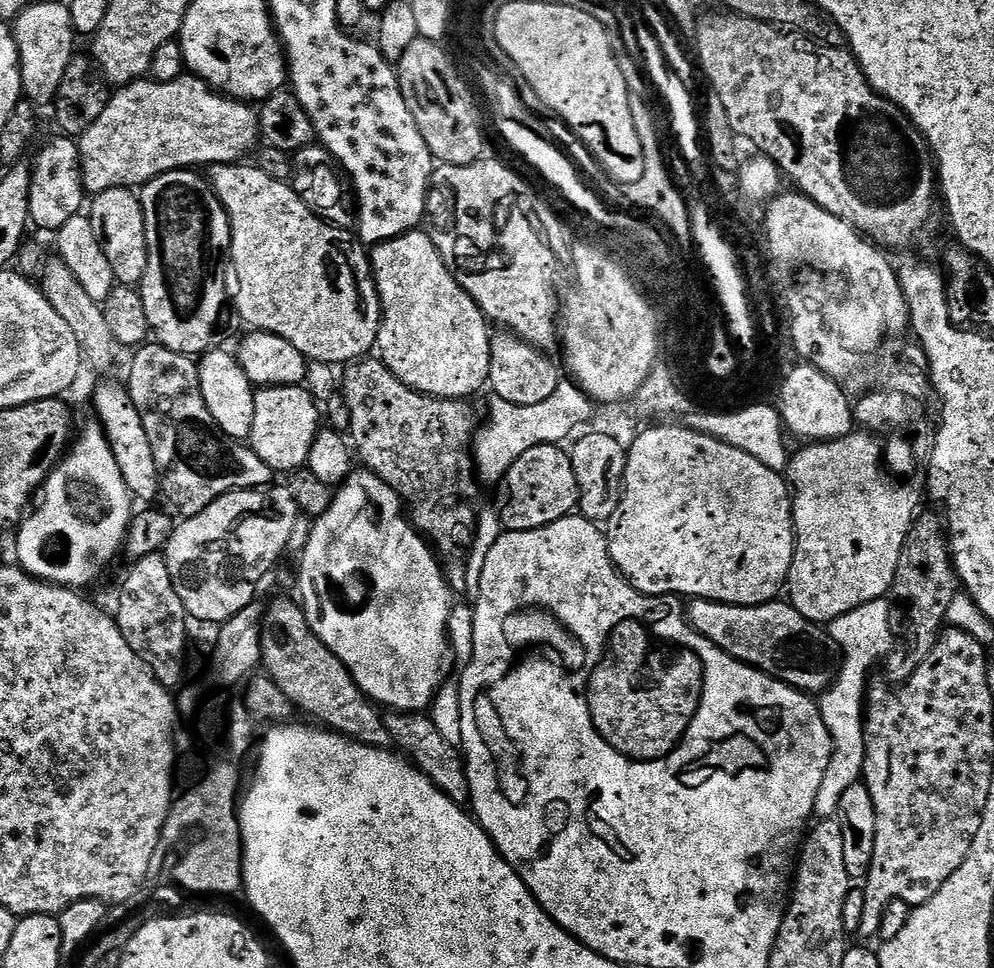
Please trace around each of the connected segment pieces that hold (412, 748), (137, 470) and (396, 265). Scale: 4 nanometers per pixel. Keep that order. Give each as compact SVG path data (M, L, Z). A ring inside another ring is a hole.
M389 711L384 716L384 725L390 734L392 744L397 749L404 748L405 753L403 752L403 755L415 767L419 768L423 775L428 777L437 792L444 793L453 805L464 806L469 803L468 773L461 749L449 744L445 738L442 738L442 734L439 733L431 715L419 712Z
M123 383L100 384L92 396L92 404L100 415L98 423L106 434L110 450L114 450L114 462L118 462L118 470L122 470L122 478L128 491L137 501L159 497L162 492L162 481L156 471L154 450L150 450L150 438L146 438L142 414L138 414L127 387Z
M427 231L407 232L371 249L372 276L380 295L380 333L375 351L378 359L410 390L443 400L468 400L488 383L490 374L490 321L484 311L462 290L444 265L440 251Z

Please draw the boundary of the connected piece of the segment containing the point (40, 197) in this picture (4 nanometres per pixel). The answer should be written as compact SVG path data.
M63 134L57 135L57 140L52 140L36 156L36 164L31 165L32 185L30 186L30 210L28 215L31 223L40 228L45 228L49 234L55 234L60 231L70 218L81 215L83 206L86 204L86 193L82 174L80 173L80 146L75 139L69 138Z

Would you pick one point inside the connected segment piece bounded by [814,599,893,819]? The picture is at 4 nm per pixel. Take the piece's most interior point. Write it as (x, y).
(864, 636)

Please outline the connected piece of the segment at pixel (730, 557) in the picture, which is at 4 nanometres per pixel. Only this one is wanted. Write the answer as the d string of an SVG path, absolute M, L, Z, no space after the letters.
M664 422L661 428L648 428L637 435L632 448L627 449L628 461L624 475L624 493L618 502L618 510L614 510L612 519L606 525L608 538L608 553L616 564L616 571L633 584L644 596L671 596L672 580L676 580L679 595L684 598L699 598L702 600L717 600L723 604L738 606L754 606L755 604L770 604L776 596L785 591L788 582L788 571L796 553L796 527L792 525L792 493L790 485L783 475L770 466L762 466L758 458L730 446L704 432L698 432L691 426L679 428L679 423Z

